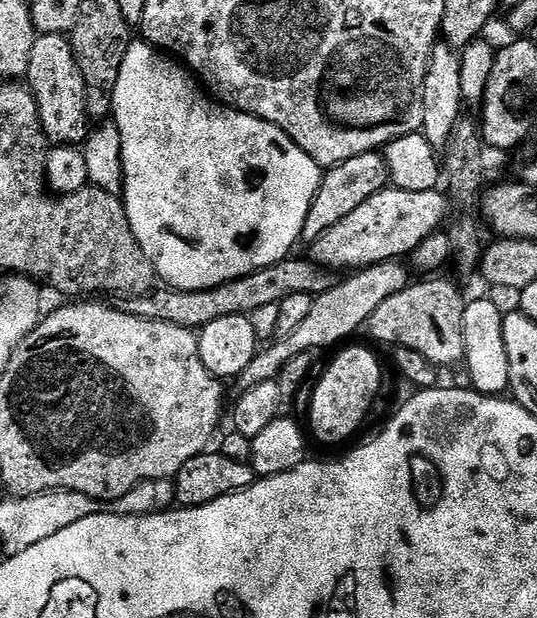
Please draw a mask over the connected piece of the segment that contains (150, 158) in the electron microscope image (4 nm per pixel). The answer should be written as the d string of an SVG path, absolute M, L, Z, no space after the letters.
M135 41L130 44L127 54L118 64L118 71L119 76L115 79L115 92L113 90L110 92L109 103L113 108L113 119L115 115L113 126L120 135L120 157L123 163L121 206L127 210L127 223L131 227L137 245L147 259L150 270L154 274L156 271L167 282L164 284L168 288L176 291L204 291L210 287L240 279L249 273L260 271L288 258L294 252L291 250L294 249L295 242L300 242L303 233L313 188L321 175L319 164L312 161L297 144L284 137L278 127L272 127L270 123L264 123L262 119L257 119L254 115L239 113L218 115L215 111L207 115L208 96L197 86L192 72L186 66L176 62L174 58L160 53L146 41Z

